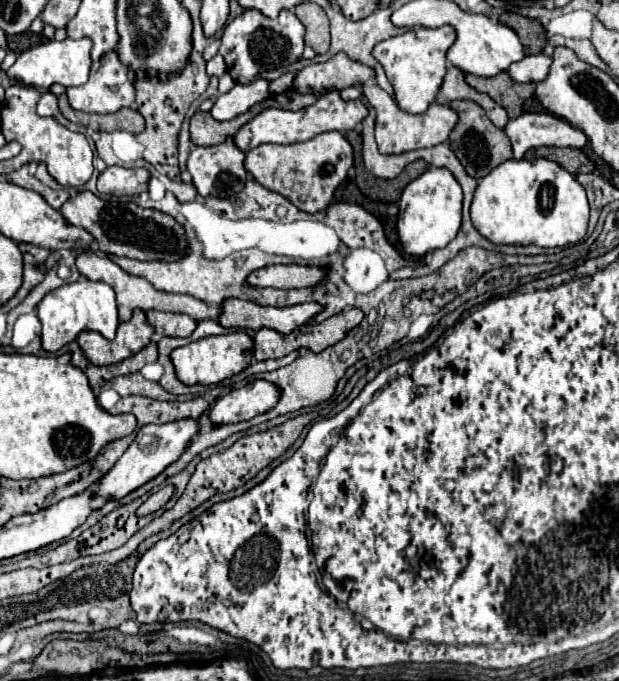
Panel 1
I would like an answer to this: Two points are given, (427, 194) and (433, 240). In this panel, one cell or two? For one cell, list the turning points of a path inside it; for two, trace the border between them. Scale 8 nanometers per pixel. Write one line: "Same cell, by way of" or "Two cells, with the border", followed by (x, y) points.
Same cell, by way of (438, 215)

